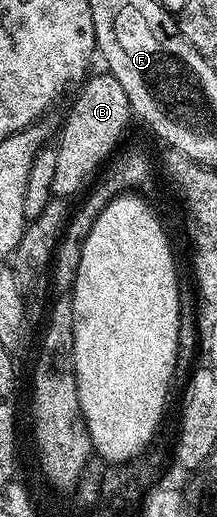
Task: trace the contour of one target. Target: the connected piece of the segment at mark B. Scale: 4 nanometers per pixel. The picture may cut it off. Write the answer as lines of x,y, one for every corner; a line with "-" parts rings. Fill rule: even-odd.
109,71
101,72
95,72
81,82
77,90
78,98
71,103
70,110
66,113
62,134
56,142
56,175
52,179
55,198
70,199
73,193
81,194
91,178
109,162
112,154
119,148
118,140
125,135
126,128
129,127
130,121
132,122
128,95
124,95
124,87
116,83

